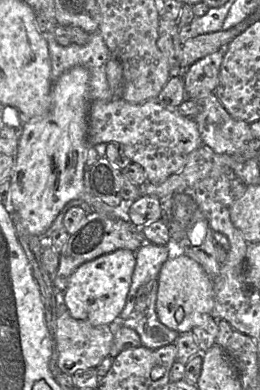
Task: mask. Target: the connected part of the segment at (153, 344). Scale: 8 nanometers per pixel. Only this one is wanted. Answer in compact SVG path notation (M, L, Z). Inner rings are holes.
M157 288L153 289L150 301L143 317L138 321L133 321L132 326L141 339L141 346L149 349L158 349L163 346L175 343L178 332L163 325L156 313Z

